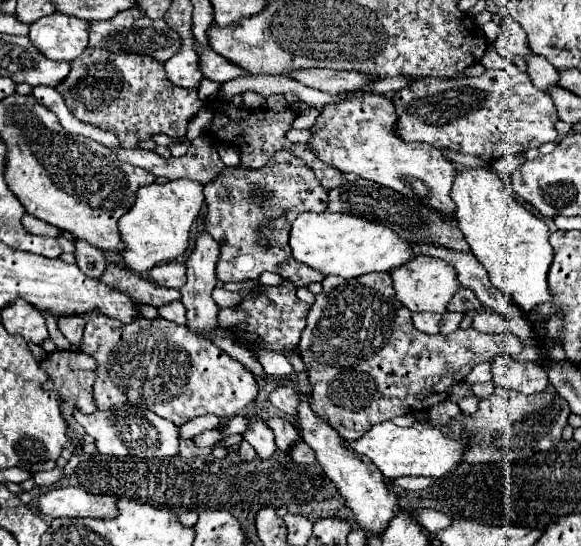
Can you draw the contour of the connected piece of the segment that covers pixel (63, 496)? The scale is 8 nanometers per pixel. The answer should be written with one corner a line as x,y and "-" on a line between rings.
58,487
38,499
38,507
48,517
92,517
114,519
118,499
110,495
90,495
78,487

